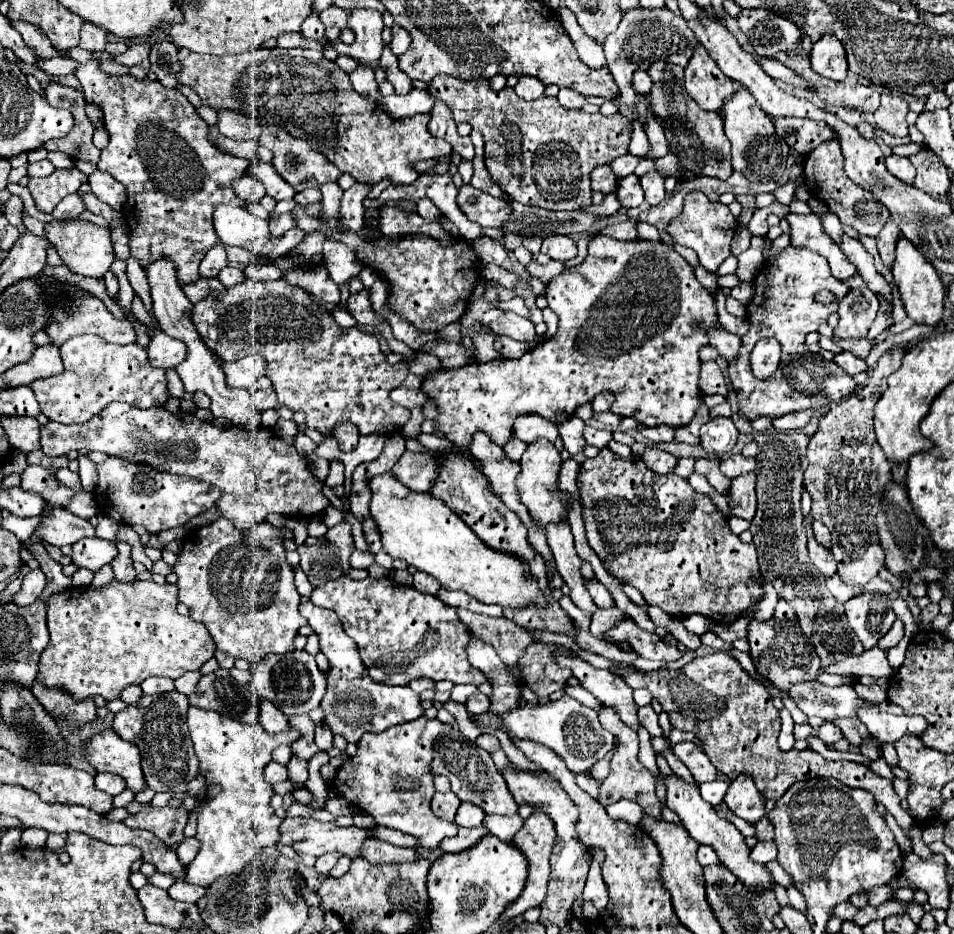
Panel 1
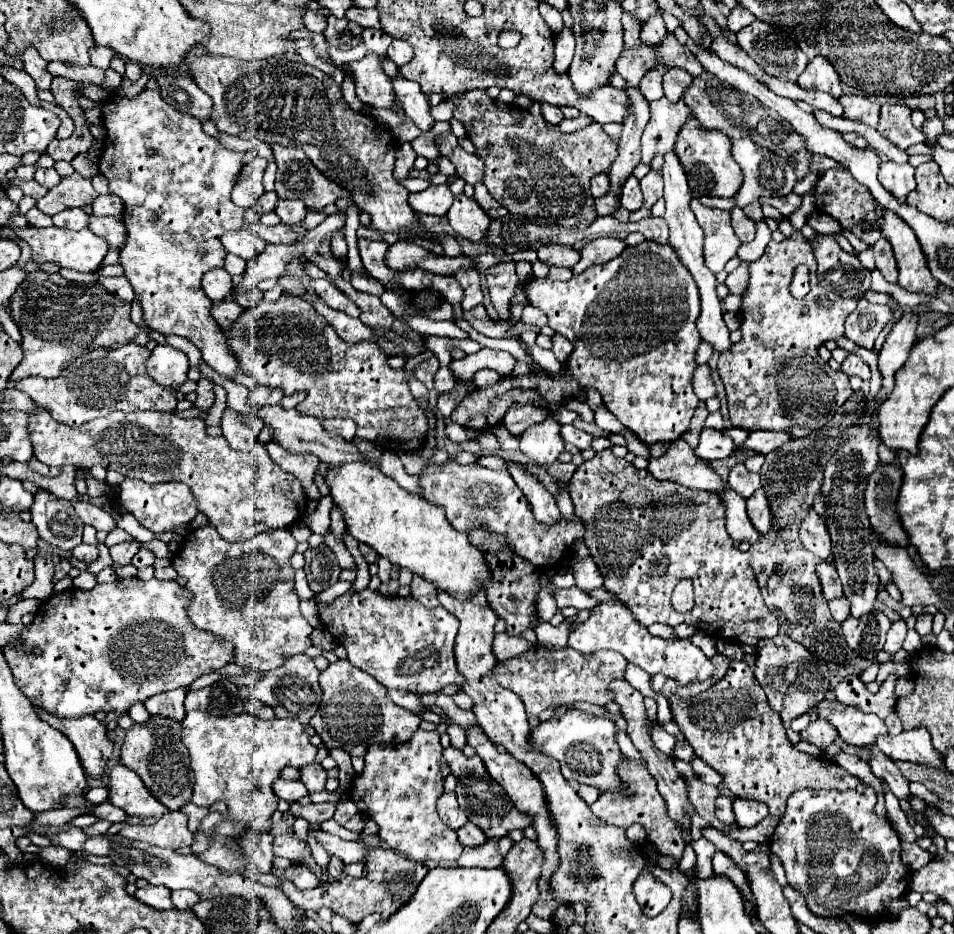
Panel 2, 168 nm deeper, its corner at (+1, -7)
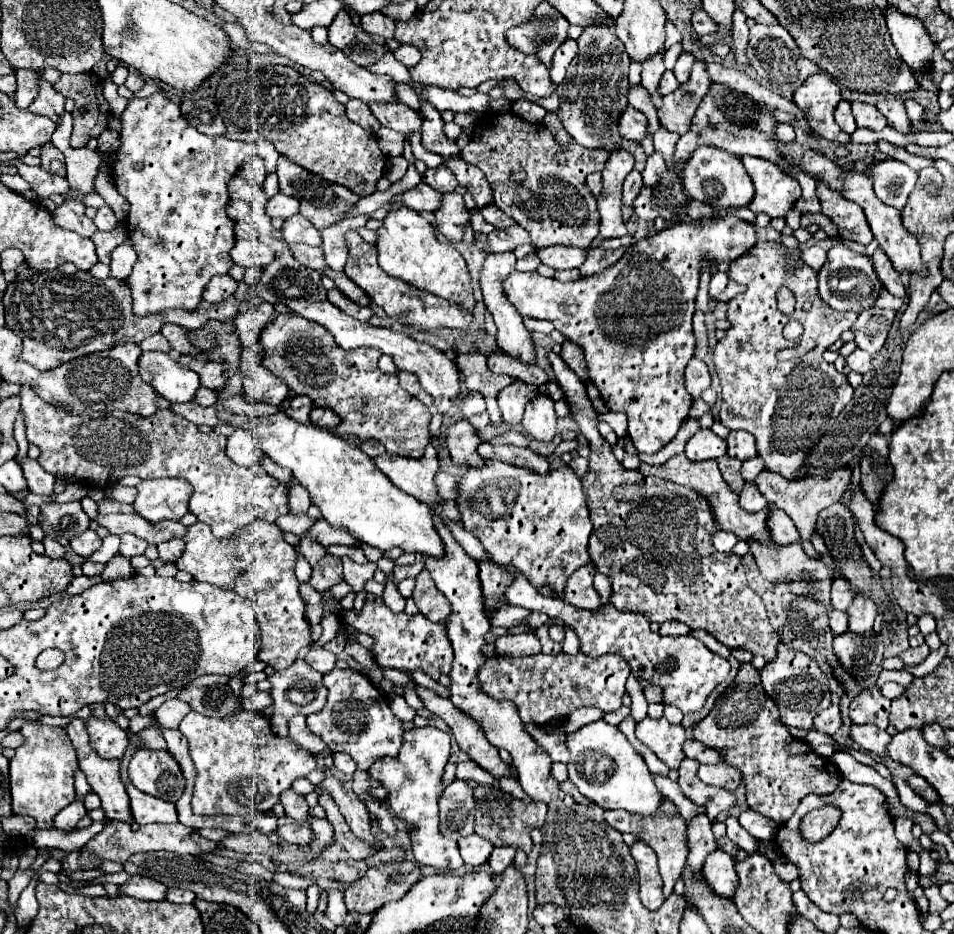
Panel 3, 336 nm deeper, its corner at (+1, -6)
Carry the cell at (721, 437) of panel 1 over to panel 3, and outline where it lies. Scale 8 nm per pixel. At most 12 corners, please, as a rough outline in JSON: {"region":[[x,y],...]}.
{"region":[[700,429],[686,445],[692,461],[726,455],[726,441]]}

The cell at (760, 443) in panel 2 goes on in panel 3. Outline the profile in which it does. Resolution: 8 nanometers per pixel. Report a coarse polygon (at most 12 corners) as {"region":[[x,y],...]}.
{"region":[[748,431],[726,437],[728,455],[746,461],[758,455],[756,439]]}

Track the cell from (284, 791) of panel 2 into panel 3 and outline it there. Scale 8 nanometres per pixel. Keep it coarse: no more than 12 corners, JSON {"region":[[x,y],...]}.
{"region":[[292,789],[282,791],[280,803],[288,817],[314,821],[304,797]]}

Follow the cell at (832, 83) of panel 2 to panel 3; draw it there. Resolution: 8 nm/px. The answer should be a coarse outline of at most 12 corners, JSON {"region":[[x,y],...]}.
{"region":[[826,71],[810,75],[794,101],[812,133],[850,143],[834,121],[840,87]]}

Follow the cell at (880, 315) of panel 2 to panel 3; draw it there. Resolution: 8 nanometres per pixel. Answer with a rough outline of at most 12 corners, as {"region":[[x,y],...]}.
{"region":[[870,307],[852,325],[856,345],[882,349],[894,311]]}

